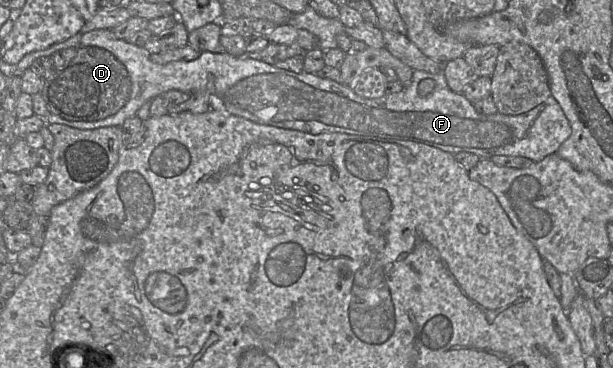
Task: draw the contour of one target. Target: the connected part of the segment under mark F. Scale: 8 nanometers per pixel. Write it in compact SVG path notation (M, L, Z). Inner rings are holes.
M97 29L84 33L81 46L98 46L112 52L127 68L132 81L132 95L128 103L115 115L103 120L85 122L70 121L60 116L50 114L46 124L63 124L82 130L92 130L107 126L119 126L126 119L137 114L139 109L155 97L168 91L181 91L192 94L205 94L208 97L210 110L222 114L243 117L251 122L274 126L282 129L297 130L313 135L321 133L345 133L359 136L374 136L376 138L397 138L429 145L455 155L459 152L469 152L480 159L490 159L496 155L521 156L533 162L539 162L546 156L556 153L560 145L571 135L571 126L561 106L552 95L534 109L519 115L504 115L495 113L485 115L478 113L463 93L453 92L446 81L443 71L432 74L414 70L411 82L398 93L385 94L380 98L364 98L357 95L350 86L336 81L321 78L307 72L295 73L278 68L262 61L243 56L236 57L226 52L202 52L193 61L174 61L167 64L157 64L151 60L151 54L144 48L118 39L110 29ZM424 79L435 81L435 89L428 96L420 96L419 84Z

